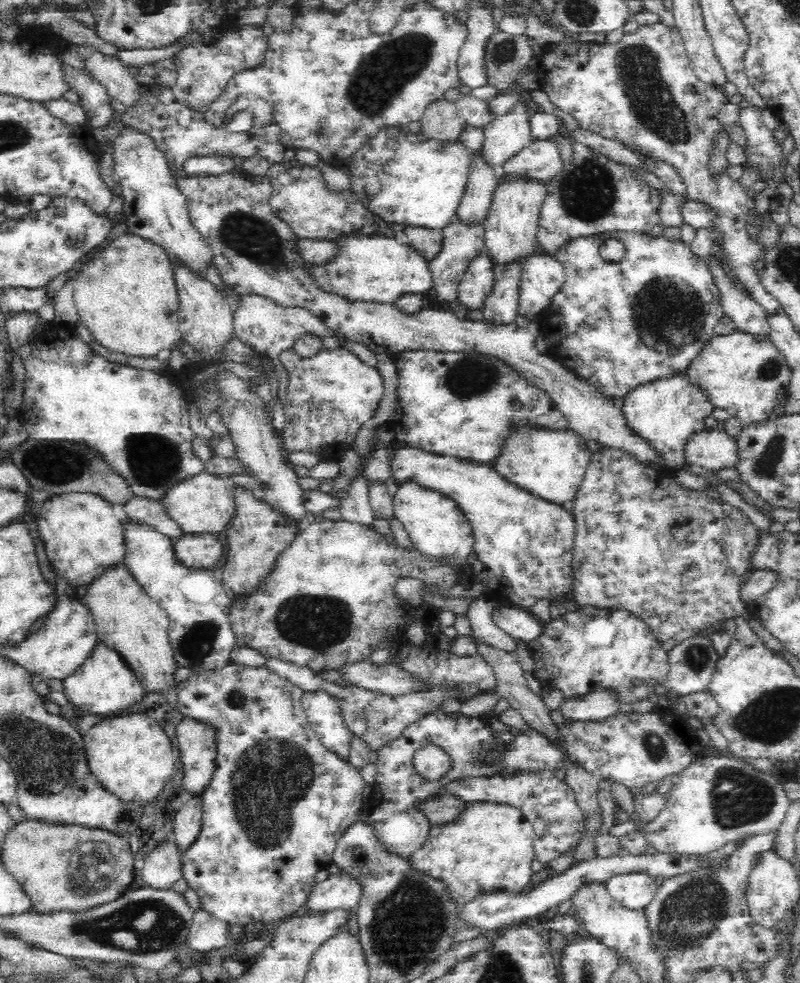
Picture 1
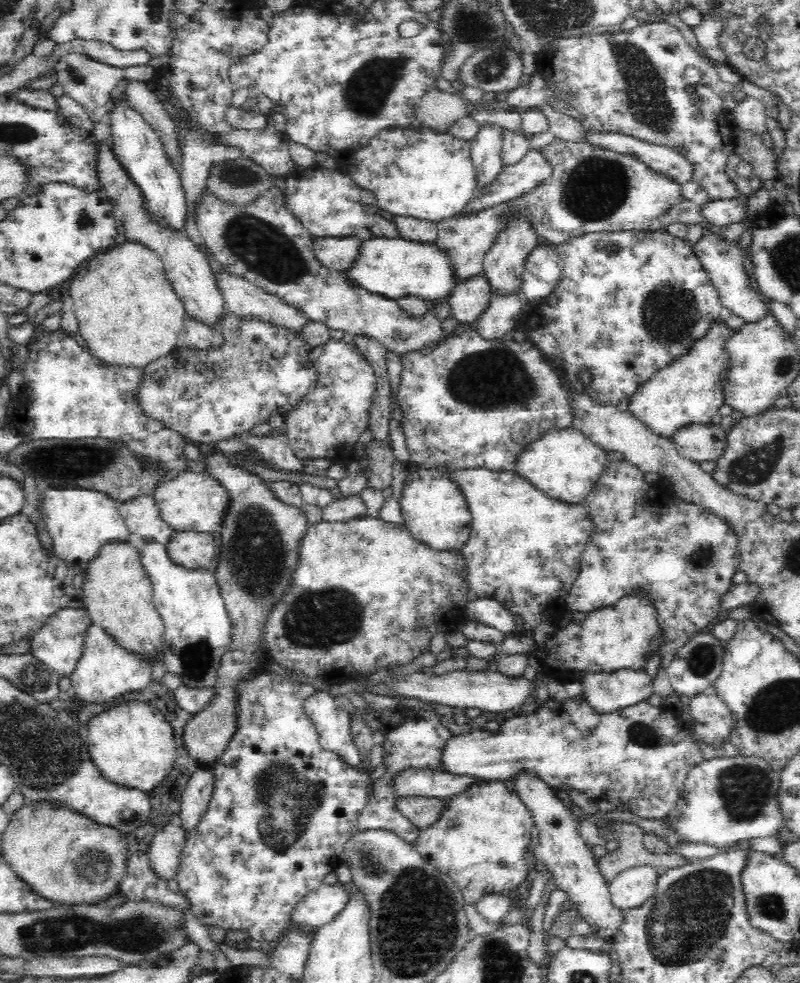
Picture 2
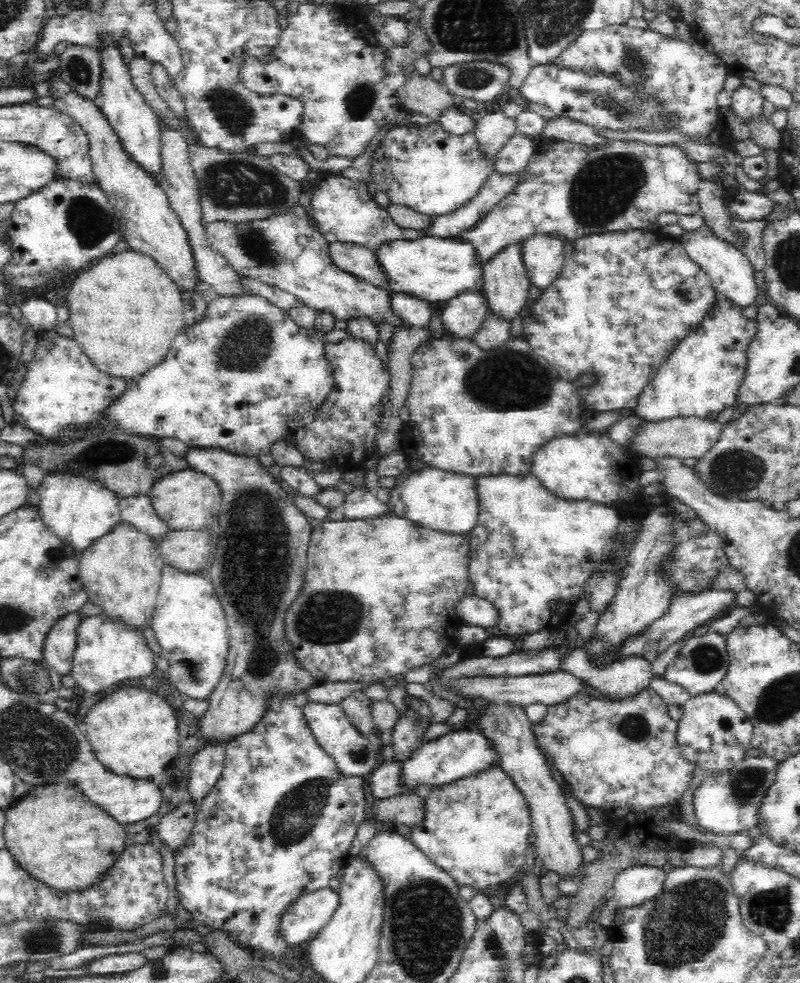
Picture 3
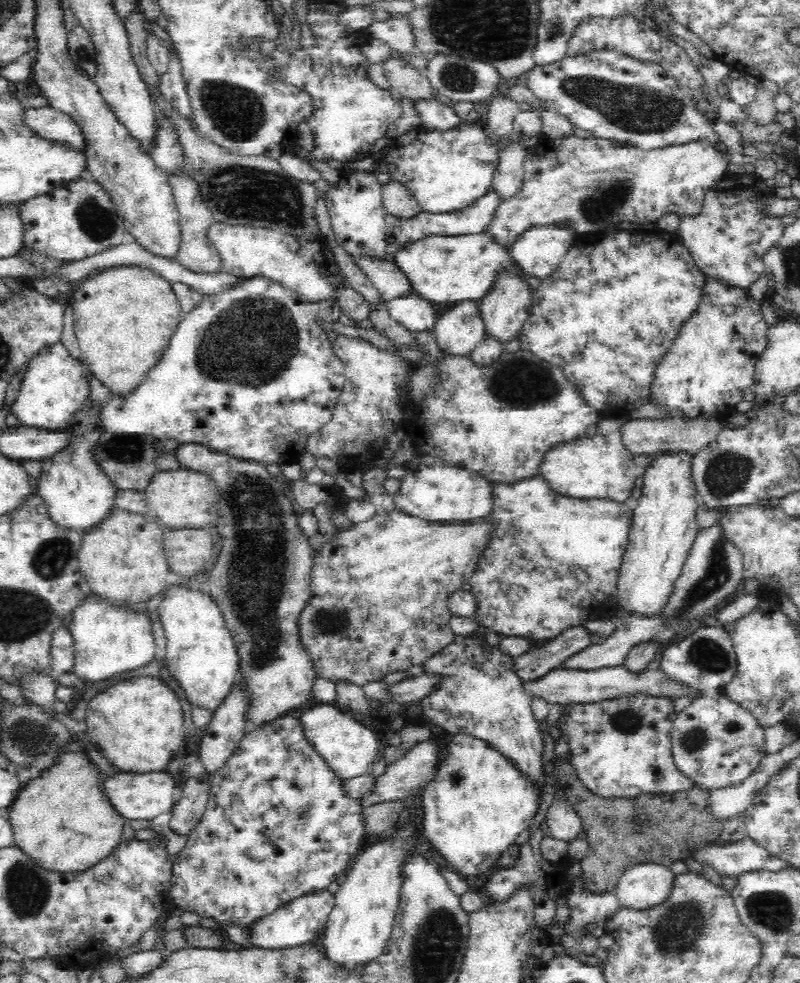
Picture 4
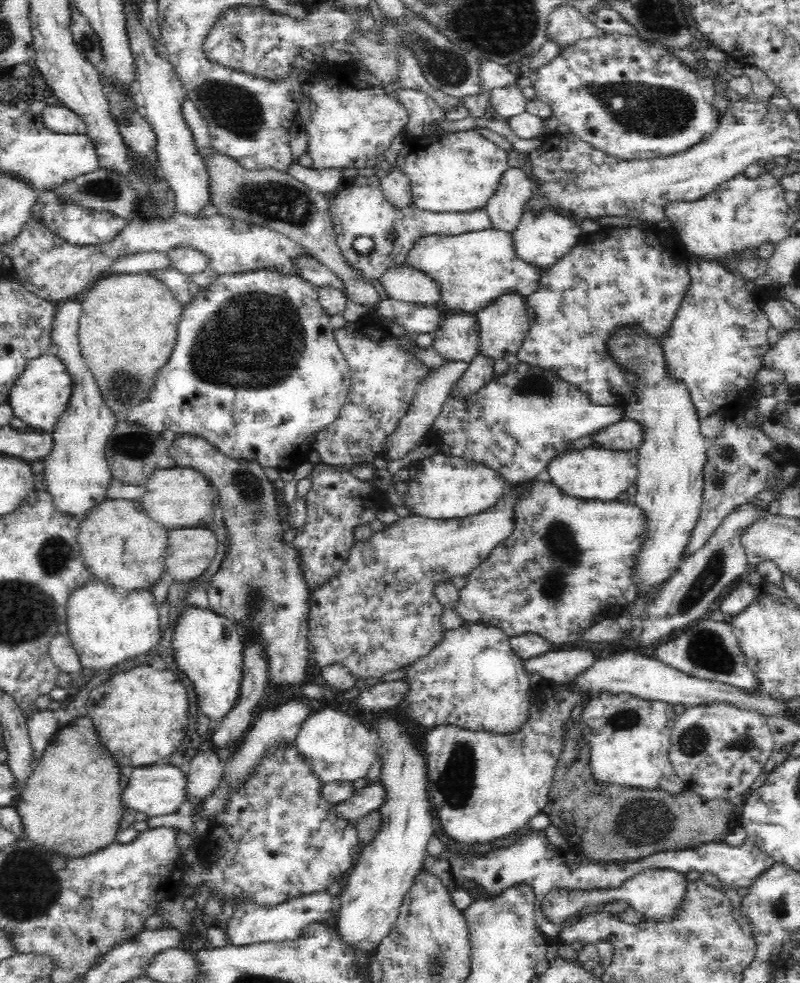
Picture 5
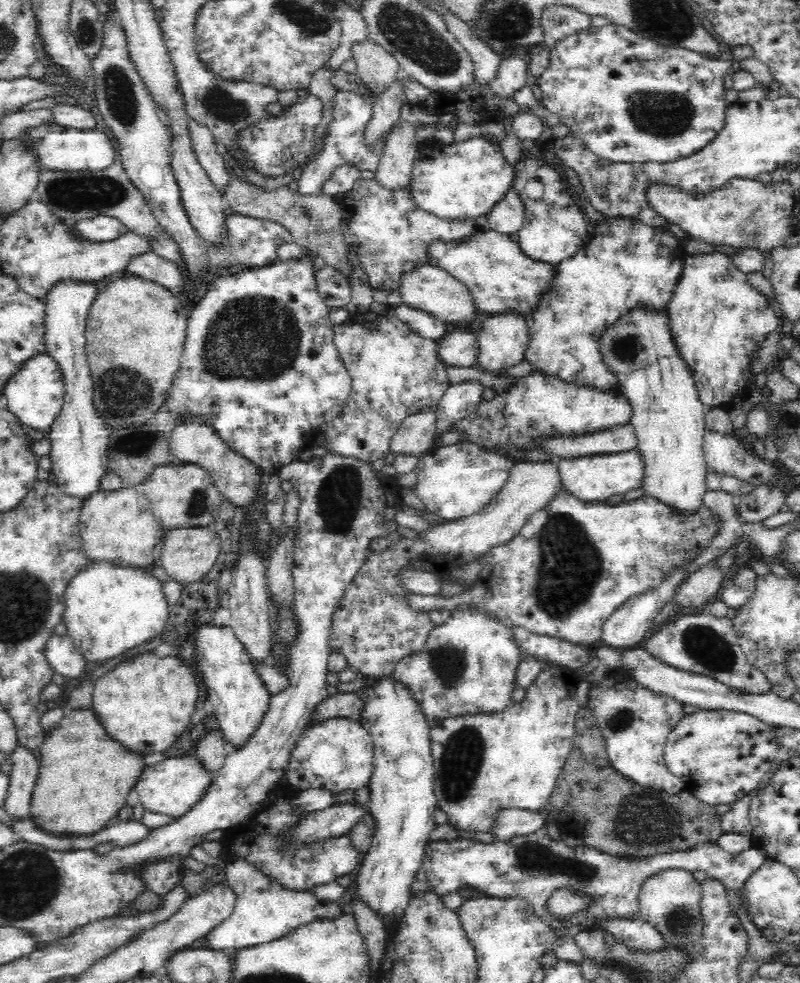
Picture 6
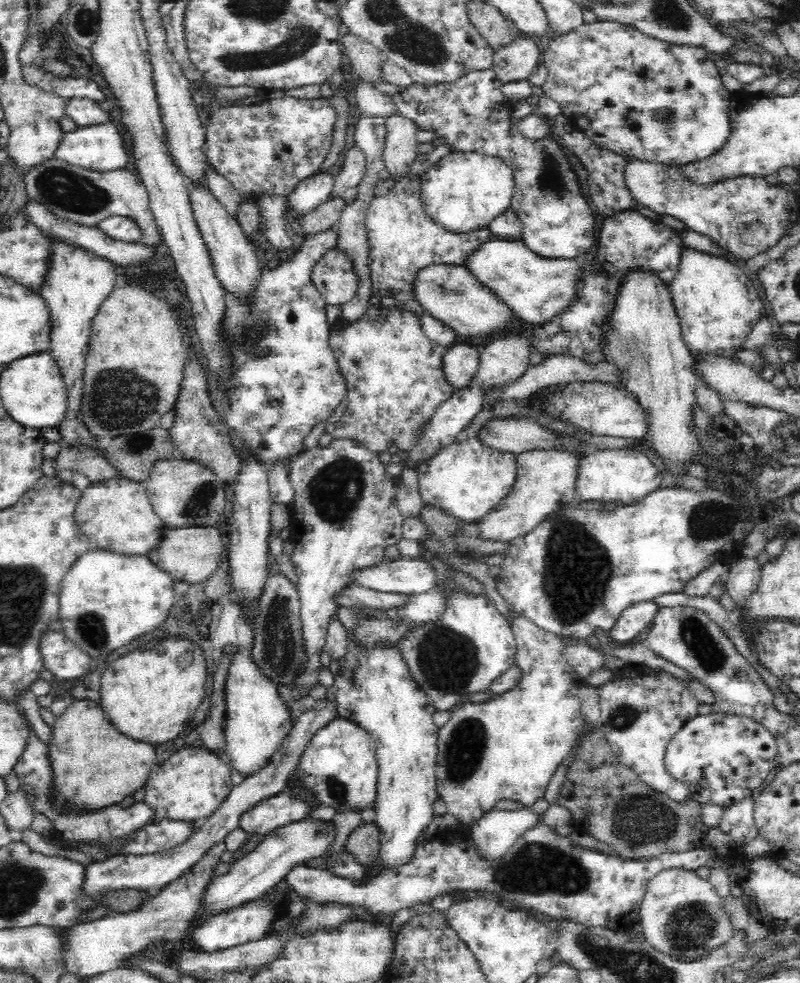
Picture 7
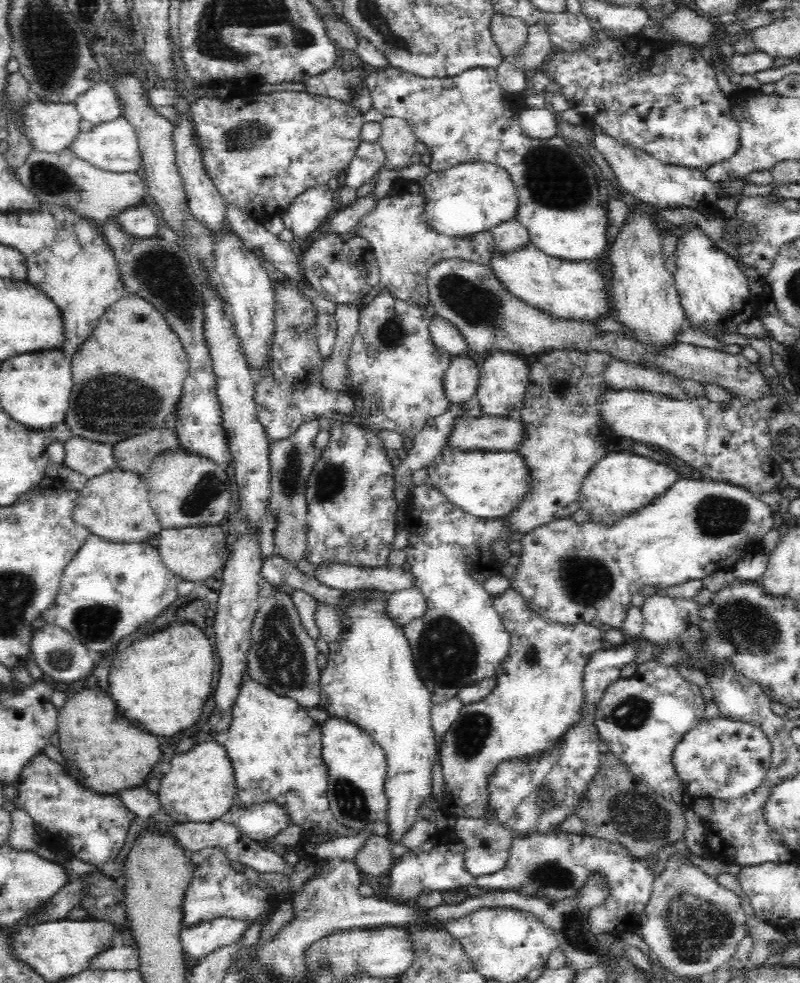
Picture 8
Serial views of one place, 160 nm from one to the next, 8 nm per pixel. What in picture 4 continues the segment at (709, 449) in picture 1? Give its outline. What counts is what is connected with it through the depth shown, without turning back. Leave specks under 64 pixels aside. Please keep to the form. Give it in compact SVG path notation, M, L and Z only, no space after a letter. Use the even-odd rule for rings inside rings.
M643 418L632 419L624 424L622 429L622 442L624 446L636 456L670 456L670 454L687 454L696 456L698 450L712 444L716 440L723 426L718 420L698 418Z

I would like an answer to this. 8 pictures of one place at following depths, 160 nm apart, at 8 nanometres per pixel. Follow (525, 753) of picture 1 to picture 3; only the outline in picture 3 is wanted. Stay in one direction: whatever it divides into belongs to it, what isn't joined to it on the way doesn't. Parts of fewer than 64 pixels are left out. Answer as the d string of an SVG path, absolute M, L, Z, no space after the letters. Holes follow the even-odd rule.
M649 686L624 702L608 702L578 691L567 701L547 706L544 720L532 724L532 735L546 763L552 760L552 768L568 783L577 802L585 807L615 810L620 815L628 811L650 814L652 810L664 810L672 804L679 804L690 788L692 772L697 767L684 757L677 740L679 722L669 716L666 705ZM482 731L448 732L425 743L406 763L402 764L402 774L407 788L414 793L416 786L426 784L436 786L457 782L462 778L476 777L482 770L499 766L500 756L491 739Z

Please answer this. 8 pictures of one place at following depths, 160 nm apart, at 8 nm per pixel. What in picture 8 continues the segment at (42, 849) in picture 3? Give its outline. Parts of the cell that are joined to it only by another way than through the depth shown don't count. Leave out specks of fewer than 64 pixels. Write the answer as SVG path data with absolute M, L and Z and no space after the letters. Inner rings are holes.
M82 690L67 698L64 708L59 710L57 733L60 737L59 751L65 762L63 770L74 783L102 797L118 795L144 785L146 777L156 769L156 764L162 758L160 740L146 736L146 733L140 734L124 720L116 714L115 704L112 704L109 696L102 694L102 690Z

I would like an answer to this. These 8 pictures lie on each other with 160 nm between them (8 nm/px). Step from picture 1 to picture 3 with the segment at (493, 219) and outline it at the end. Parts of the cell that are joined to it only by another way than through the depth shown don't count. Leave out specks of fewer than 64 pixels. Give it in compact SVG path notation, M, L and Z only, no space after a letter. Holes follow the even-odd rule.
M523 242L506 246L499 254L490 258L482 268L483 287L481 290L487 299L490 314L512 321L522 315L528 308L527 300L530 292L530 280L523 262Z

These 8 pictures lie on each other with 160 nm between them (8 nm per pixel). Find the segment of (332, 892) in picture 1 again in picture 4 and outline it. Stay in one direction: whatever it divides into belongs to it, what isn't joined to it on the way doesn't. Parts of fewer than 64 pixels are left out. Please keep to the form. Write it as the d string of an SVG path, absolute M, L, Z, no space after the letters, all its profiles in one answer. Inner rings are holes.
M327 888L299 896L281 906L274 914L268 914L267 917L256 922L256 926L252 926L248 932L249 941L252 942L253 946L262 949L294 948L314 941L314 938L323 932L334 903L335 896Z

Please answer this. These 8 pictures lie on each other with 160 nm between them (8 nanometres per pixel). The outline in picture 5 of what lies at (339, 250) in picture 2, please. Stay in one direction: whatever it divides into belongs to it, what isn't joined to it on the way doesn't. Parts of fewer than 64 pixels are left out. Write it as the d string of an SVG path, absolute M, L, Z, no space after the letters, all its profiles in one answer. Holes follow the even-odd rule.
M407 265L386 270L379 282L387 299L435 307L440 301L436 283Z

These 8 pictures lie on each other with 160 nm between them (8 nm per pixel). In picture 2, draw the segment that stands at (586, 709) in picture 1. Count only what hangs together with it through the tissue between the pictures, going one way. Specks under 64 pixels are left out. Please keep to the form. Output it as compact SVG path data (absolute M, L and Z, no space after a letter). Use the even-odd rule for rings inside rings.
M618 670L612 674L586 674L580 681L581 700L592 713L611 714L616 710L646 701L653 692L646 672Z

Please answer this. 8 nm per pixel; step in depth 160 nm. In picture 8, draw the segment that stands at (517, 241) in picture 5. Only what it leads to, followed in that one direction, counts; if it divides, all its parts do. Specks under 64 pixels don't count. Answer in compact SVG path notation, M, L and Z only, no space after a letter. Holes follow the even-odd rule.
M390 66L390 68L386 68L386 70L373 70L373 72L370 72L366 78L366 83L373 106L380 110L384 117L398 117L404 119L412 127L417 140L426 145L427 151L430 152L431 161L429 165L432 171L441 171L463 162L476 161L493 162L503 166L508 173L510 173L510 178L514 181L516 190L518 190L520 195L520 198L518 198L515 219L520 221L527 228L529 242L533 246L536 246L536 249L544 252L551 258L560 258L562 261L597 262L597 259L605 252L605 248L608 245L607 209L604 209L604 206L600 203L600 192L598 191L598 182L594 175L594 170L563 136L558 136L556 134L553 137L542 140L539 138L530 138L523 132L519 125L519 114L522 110L528 108L524 101L525 98L517 93L511 95L508 92L504 92L503 88L499 85L498 79L496 79L496 69L475 67L465 70L455 77L429 79L420 78L414 74L404 72L400 69L394 69Z

